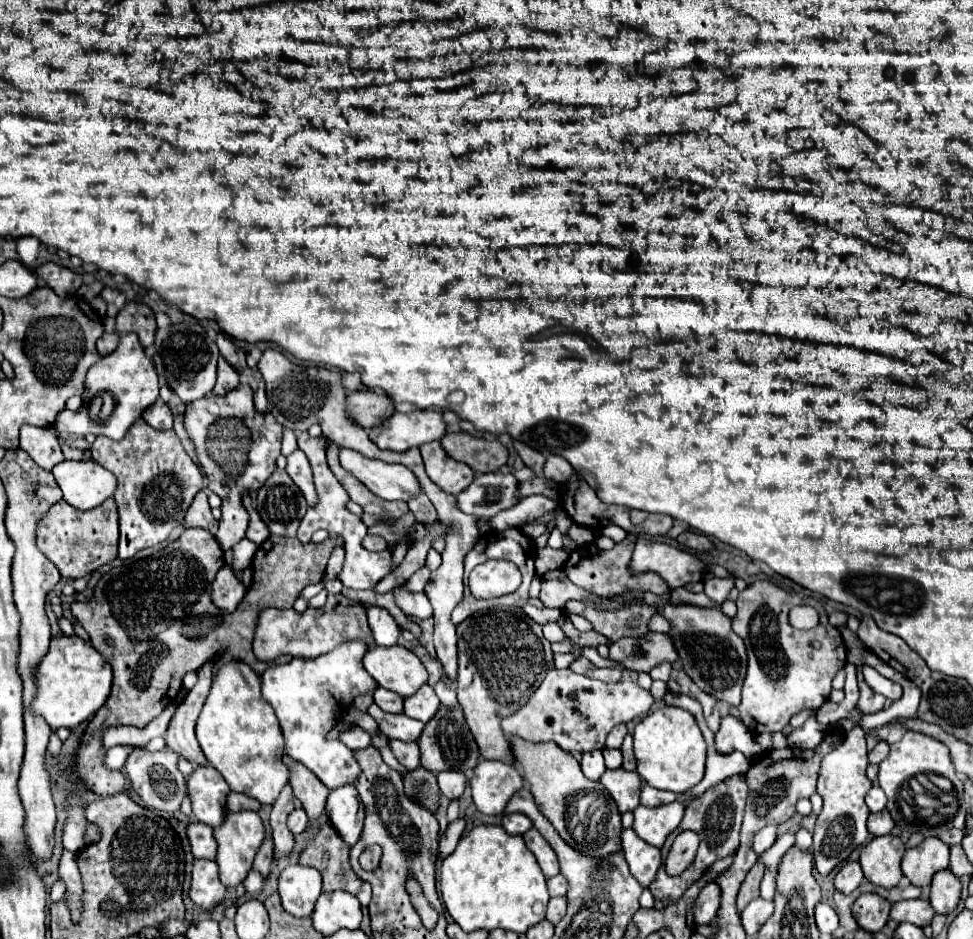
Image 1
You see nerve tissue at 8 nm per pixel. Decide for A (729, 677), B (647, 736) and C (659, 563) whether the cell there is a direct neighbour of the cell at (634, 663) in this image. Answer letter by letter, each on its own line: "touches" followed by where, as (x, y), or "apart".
A: touches (674, 645)
B: apart
C: apart

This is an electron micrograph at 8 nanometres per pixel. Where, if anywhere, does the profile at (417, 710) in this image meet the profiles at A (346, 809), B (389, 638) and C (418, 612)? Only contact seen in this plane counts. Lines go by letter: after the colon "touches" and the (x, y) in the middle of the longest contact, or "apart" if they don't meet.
A: apart
B: apart
C: apart

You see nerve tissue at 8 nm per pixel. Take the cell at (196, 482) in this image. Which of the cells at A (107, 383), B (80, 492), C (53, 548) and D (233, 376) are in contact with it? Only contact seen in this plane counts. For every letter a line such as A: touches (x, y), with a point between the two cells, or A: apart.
A: touches (124, 433)
B: touches (108, 470)
C: touches (118, 524)
D: apart

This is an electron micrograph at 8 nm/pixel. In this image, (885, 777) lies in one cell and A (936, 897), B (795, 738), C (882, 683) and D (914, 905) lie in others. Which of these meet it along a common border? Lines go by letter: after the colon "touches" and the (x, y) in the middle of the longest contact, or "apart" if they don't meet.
A: apart
B: apart
C: apart
D: apart

